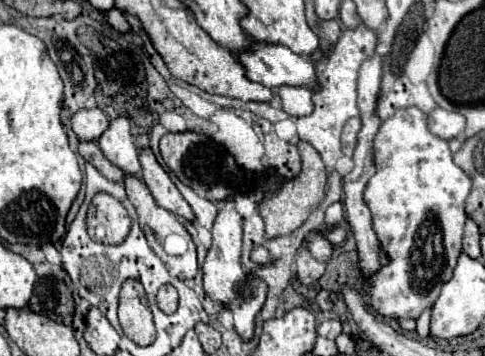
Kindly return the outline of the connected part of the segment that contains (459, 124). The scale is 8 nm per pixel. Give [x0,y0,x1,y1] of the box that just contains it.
[427,107,465,141]

